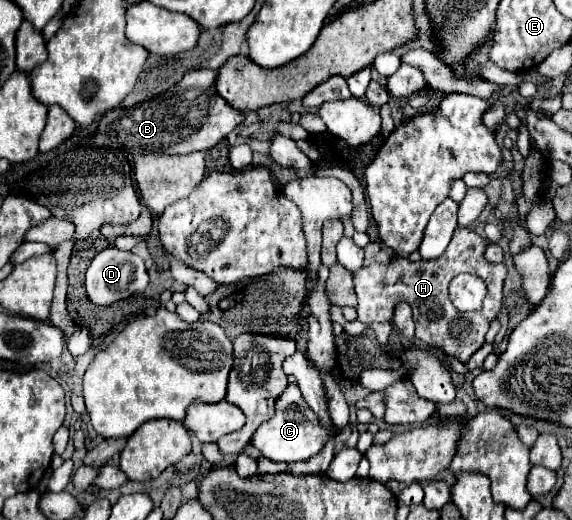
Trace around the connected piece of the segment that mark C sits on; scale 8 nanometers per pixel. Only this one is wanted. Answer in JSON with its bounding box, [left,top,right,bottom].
[250,383,338,463]

